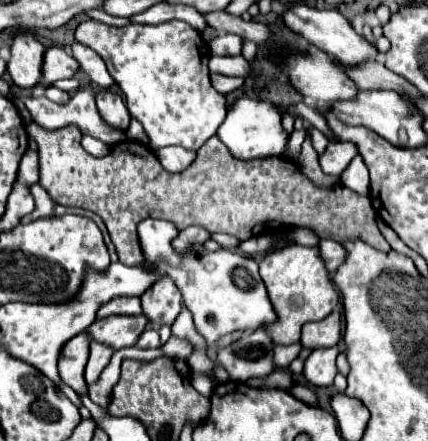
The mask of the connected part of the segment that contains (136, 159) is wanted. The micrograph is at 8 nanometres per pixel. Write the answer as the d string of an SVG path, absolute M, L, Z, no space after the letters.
M33 122L27 126L27 134L41 148L39 184L56 204L81 206L99 214L111 232L119 262L127 266L145 264L137 236L137 224L145 218L169 220L179 230L195 224L207 232L223 232L239 240L259 236L267 230L281 230L283 226L307 226L321 238L335 242L363 240L377 250L391 250L379 232L375 208L369 198L339 184L331 188L315 186L293 160L239 160L213 136L201 146L197 160L187 170L171 174L161 168L155 152L137 140L123 140L107 156L95 158L83 150L81 132L73 124L47 130Z

